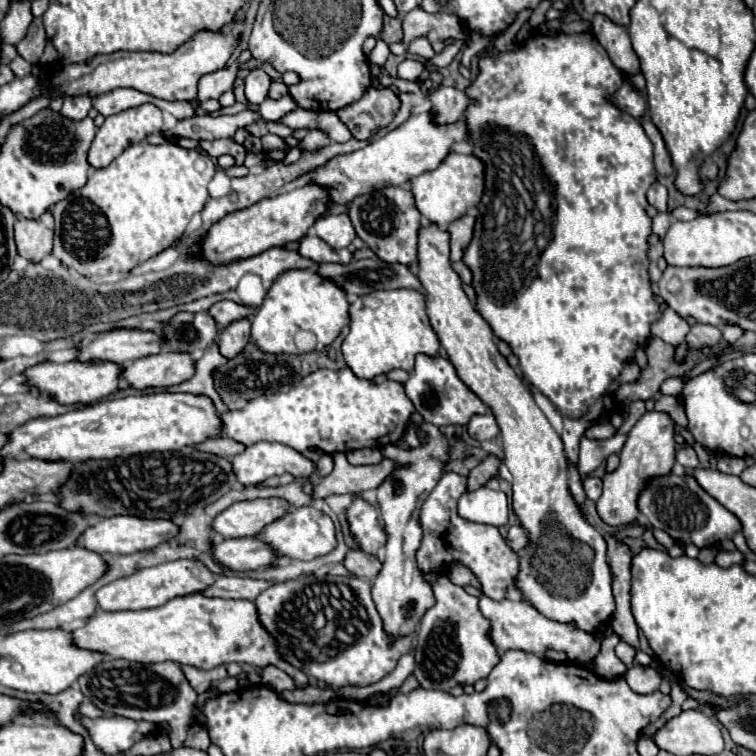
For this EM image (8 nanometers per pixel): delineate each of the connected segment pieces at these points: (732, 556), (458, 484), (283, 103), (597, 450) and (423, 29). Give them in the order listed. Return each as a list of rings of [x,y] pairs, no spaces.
[[[721,551],[717,557],[715,557],[715,563],[723,569],[731,567],[731,565],[739,565],[743,561],[743,555],[739,551]]]
[[[445,473],[437,487],[431,491],[431,495],[425,499],[419,517],[423,527],[423,543],[417,551],[417,565],[423,573],[439,571],[439,539],[449,539],[445,553],[447,565],[453,561],[463,563],[479,579],[483,595],[487,595],[493,601],[501,601],[505,599],[507,587],[511,587],[519,575],[519,555],[499,535],[497,527],[471,523],[457,515],[457,501],[465,491],[465,477],[457,473]]]
[[[285,95],[277,101],[273,99],[265,99],[261,105],[259,105],[259,115],[265,119],[265,121],[281,121],[287,113],[291,113],[293,109],[297,109],[297,103],[293,101],[291,95]]]
[[[619,433],[611,439],[603,439],[603,441],[589,439],[587,435],[583,435],[581,449],[579,449],[579,465],[577,465],[581,481],[585,481],[587,475],[593,473],[611,453],[619,453],[623,443],[625,443],[625,435],[619,435]]]
[[[417,7],[417,9],[405,13],[401,17],[401,21],[403,21],[403,33],[405,33],[403,41],[389,45],[389,49],[394,55],[404,54],[409,43],[421,35],[425,35],[433,43],[433,49],[437,53],[443,51],[443,47],[445,47],[443,41],[447,37],[467,39],[467,35],[469,35],[469,29],[463,25],[463,22],[457,16],[446,11],[439,15],[429,15],[421,7]]]

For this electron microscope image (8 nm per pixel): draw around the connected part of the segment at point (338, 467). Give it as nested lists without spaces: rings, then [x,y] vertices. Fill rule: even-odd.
[[[335,453],[335,469],[331,475],[327,475],[321,483],[315,485],[315,497],[329,497],[335,493],[365,493],[377,489],[383,479],[395,471],[397,463],[393,459],[383,459],[377,465],[365,465],[365,467],[353,467],[343,453]]]

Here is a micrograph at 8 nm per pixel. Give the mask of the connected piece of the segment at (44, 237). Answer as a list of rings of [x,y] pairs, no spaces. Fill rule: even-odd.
[[[47,211],[47,215],[41,215],[39,219],[19,219],[15,223],[15,243],[17,243],[17,253],[25,257],[27,261],[39,263],[43,257],[51,253],[53,247],[53,217]]]

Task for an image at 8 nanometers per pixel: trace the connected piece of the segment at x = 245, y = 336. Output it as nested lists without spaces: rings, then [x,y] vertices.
[[[249,319],[235,321],[229,327],[225,327],[223,333],[217,339],[221,355],[225,359],[235,359],[243,351],[243,347],[249,343],[249,335],[251,335],[251,323],[249,323]]]

